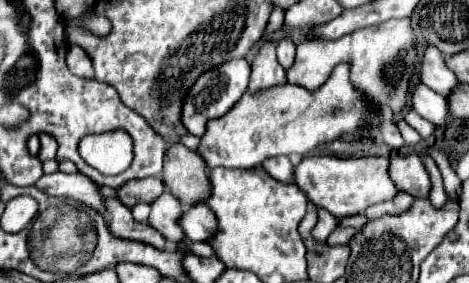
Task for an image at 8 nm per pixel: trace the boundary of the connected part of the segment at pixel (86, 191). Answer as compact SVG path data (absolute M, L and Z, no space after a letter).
M51 173L51 175L43 175L37 185L37 189L45 191L51 197L59 197L59 199L71 199L77 201L81 205L87 205L99 213L105 213L105 205L103 205L103 197L97 193L95 185L91 183L91 179L83 173L75 173L75 175L65 175L65 173Z

